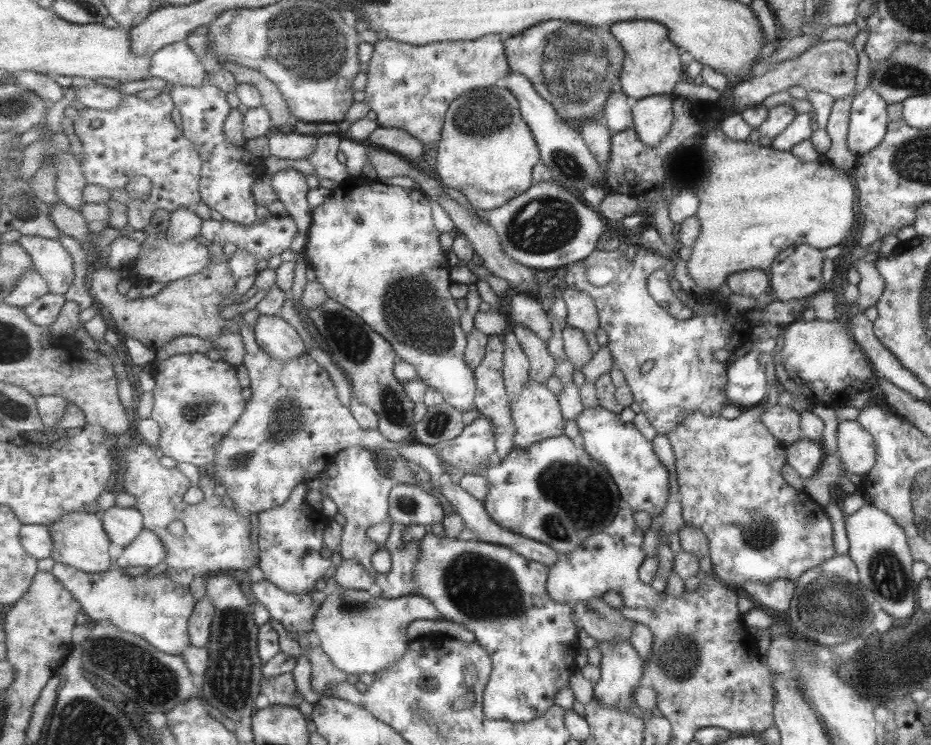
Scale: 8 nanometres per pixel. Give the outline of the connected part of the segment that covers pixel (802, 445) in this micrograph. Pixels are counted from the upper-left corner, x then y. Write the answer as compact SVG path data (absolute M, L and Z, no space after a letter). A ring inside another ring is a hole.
M800 438L786 445L787 463L794 467L802 478L809 479L816 475L825 458L822 447L816 441Z

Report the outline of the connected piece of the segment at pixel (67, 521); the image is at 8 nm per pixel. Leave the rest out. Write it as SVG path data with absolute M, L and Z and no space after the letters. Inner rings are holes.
M72 512L56 522L56 525L51 526L51 530L56 540L52 557L56 562L71 565L88 573L109 572L114 566L112 554L110 554L113 540L105 528L102 513Z

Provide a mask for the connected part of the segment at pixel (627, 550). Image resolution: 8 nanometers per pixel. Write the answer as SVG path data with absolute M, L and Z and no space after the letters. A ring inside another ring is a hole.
M623 505L605 531L588 536L584 544L573 552L560 553L560 563L551 566L548 580L550 595L556 601L576 606L580 601L603 597L608 590L616 590L628 608L656 607L666 593L658 593L640 579L639 569L647 558L643 550L644 540L646 532L636 526L631 508Z

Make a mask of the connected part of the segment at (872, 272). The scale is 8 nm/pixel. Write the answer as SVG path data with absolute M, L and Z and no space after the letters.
M875 253L867 254L856 260L856 270L860 272L861 281L857 284L859 296L853 304L859 312L868 310L871 306L876 306L881 295L886 289L884 277L876 268L875 261L881 256Z

